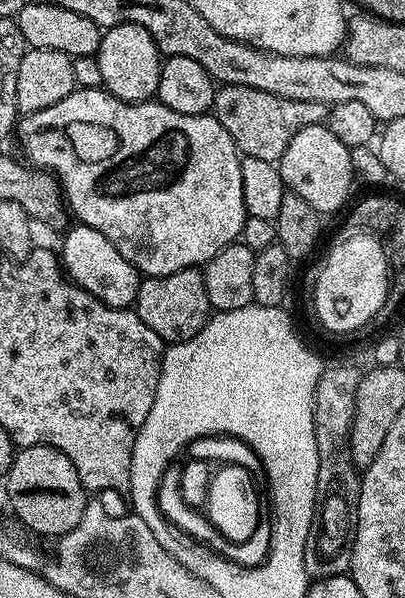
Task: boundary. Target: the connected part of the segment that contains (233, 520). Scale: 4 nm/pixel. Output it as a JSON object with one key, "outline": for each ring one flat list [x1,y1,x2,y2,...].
{"outline":[[192,461,190,465,191,468,183,472,181,502,223,538,227,546,243,546,243,542,251,542,259,530,271,530,271,507,265,501,267,475,262,466,237,461]]}

